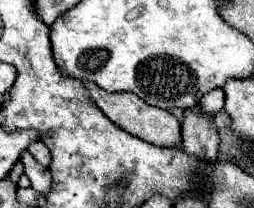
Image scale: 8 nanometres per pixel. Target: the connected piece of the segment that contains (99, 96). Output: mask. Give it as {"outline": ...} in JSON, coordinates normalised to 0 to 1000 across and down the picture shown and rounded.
{"outline":[[[331,399],[331,409],[346,409],[346,438],[354,438],[370,495],[394,514],[394,534],[402,534],[449,601],[465,601],[472,620],[488,620],[496,639],[512,639],[512,649],[528,649],[528,659],[575,678],[575,688],[630,697],[630,707],[701,707],[701,697],[717,688],[709,582],[701,582],[677,543],[661,543],[661,534],[646,534],[646,524],[630,524],[630,514],[598,514],[598,505],[567,495],[567,486],[559,486],[543,457],[528,457],[528,447],[425,447],[425,438],[378,418],[370,399]]]}

